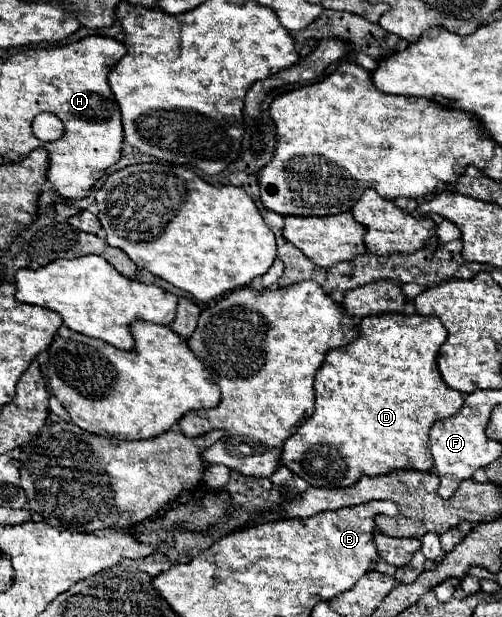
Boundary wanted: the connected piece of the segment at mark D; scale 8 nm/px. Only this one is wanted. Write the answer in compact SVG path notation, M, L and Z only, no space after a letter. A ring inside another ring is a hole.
M371 314L361 318L359 322L359 336L355 342L351 342L345 348L335 348L327 352L323 366L317 370L315 376L315 412L309 420L305 420L305 424L301 424L297 428L295 434L291 434L285 444L283 444L283 452L281 452L281 464L287 466L295 476L307 480L311 486L317 488L345 488L355 484L361 476L377 476L377 474L387 474L391 470L421 470L421 472L429 472L433 468L433 458L429 452L429 430L433 426L433 422L443 420L447 416L455 416L459 412L459 408L463 406L463 396L461 392L455 392L451 388L447 388L447 384L441 380L439 370L437 370L437 352L441 348L441 344L445 342L445 326L441 324L439 318L435 316L405 316L405 314Z

